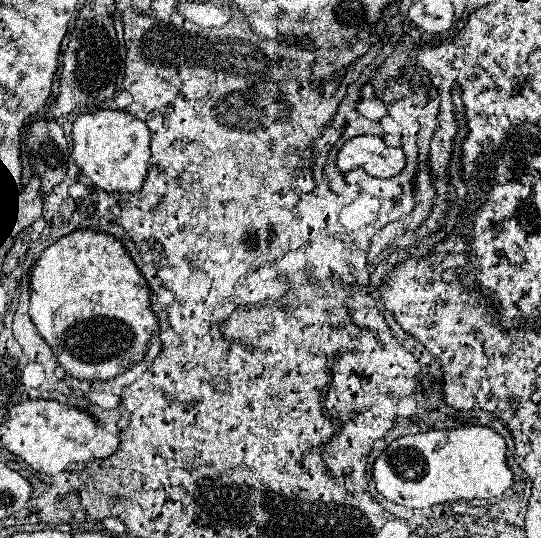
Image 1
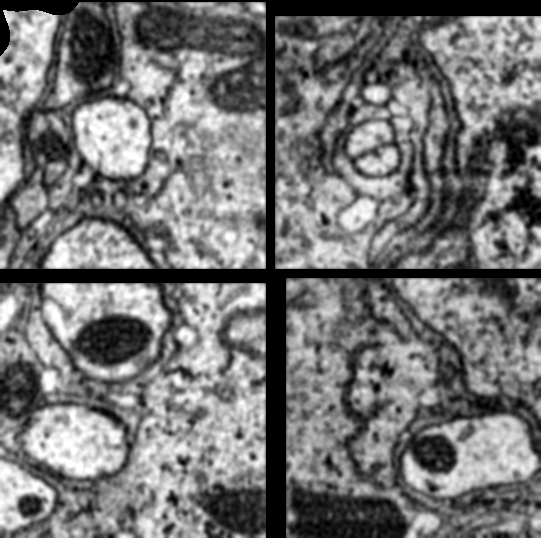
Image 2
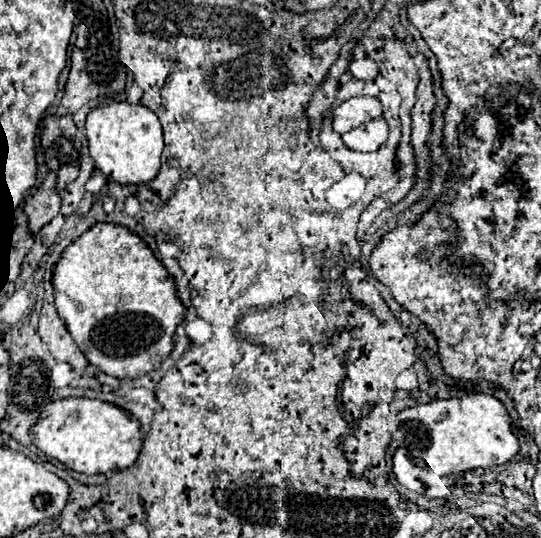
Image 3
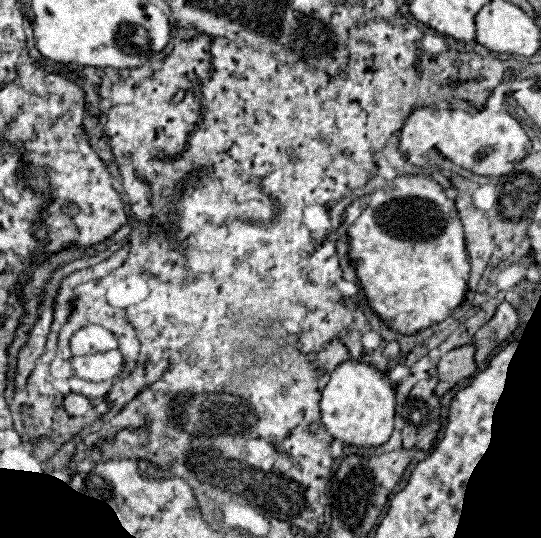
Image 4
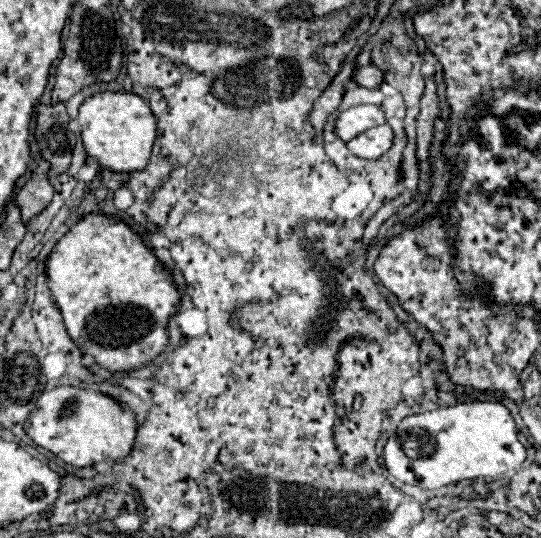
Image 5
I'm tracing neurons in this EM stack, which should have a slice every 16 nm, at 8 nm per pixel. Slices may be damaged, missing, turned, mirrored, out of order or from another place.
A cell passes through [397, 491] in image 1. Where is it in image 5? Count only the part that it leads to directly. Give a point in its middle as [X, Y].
[431, 450]

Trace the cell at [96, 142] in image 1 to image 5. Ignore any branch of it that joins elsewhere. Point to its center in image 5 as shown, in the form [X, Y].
[118, 129]

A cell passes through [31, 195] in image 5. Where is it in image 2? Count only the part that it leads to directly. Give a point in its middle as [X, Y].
[29, 203]

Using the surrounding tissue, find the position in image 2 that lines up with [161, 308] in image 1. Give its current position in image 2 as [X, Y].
[173, 305]

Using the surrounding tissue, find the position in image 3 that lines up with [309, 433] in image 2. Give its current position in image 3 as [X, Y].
[301, 432]

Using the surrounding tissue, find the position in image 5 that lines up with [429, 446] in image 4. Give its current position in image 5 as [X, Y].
[38, 112]

